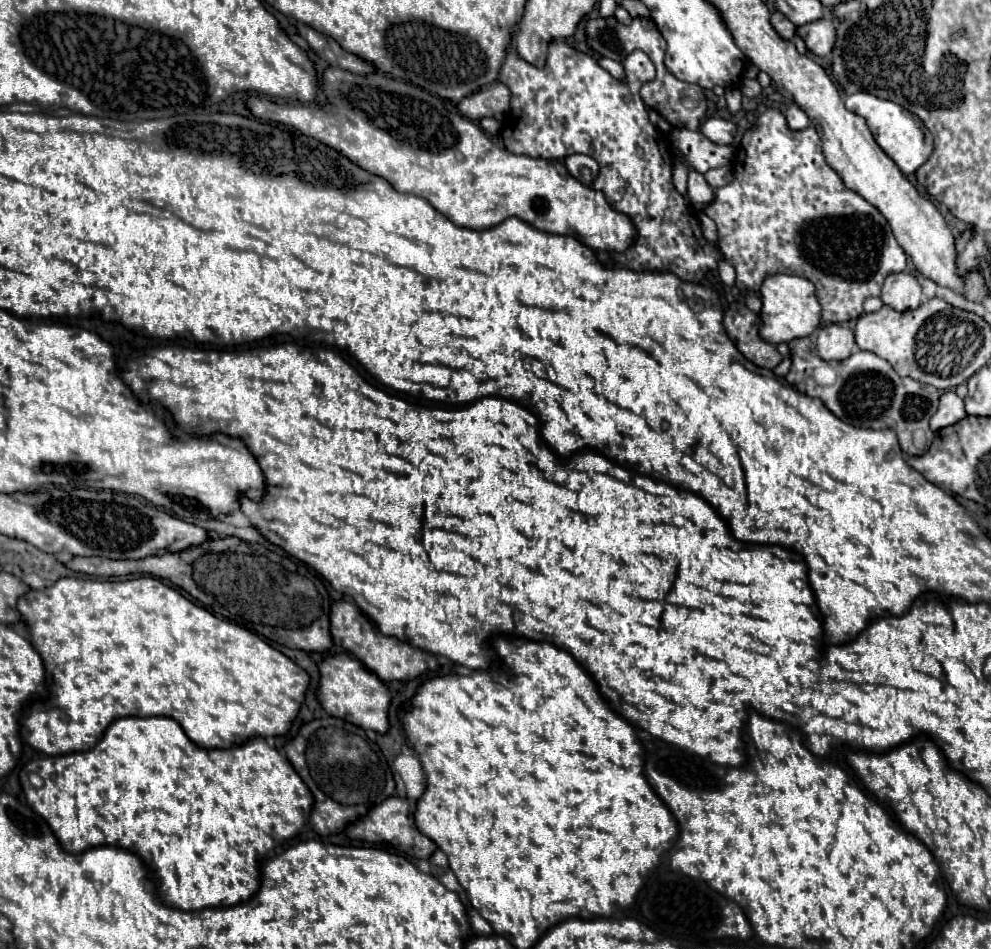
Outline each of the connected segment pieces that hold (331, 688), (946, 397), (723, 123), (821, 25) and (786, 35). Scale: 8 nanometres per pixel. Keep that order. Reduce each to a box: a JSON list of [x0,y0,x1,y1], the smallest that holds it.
[[319,653,391,735],[931,391,967,431],[701,119,737,145],[797,19,837,57],[771,11,795,39]]

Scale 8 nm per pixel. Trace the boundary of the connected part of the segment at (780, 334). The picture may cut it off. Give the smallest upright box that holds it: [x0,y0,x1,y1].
[761,275,821,343]

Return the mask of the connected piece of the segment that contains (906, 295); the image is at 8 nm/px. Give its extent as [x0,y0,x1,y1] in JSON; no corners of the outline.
[881,273,923,311]

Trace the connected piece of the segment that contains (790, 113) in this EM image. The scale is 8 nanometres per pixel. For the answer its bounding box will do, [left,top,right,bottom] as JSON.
[785,105,811,131]

